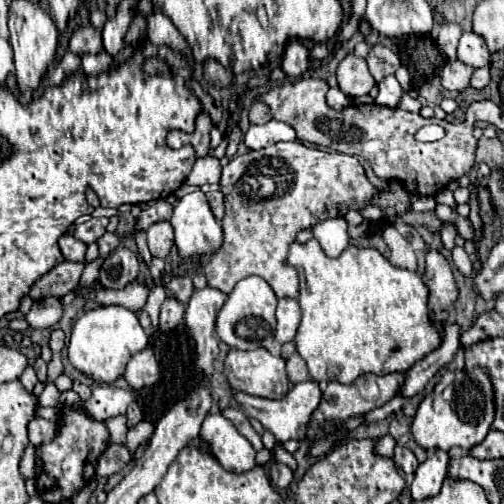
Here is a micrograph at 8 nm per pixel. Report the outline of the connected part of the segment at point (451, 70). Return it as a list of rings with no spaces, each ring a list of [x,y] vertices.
[[[449,62],[443,70],[441,70],[441,86],[445,90],[455,90],[455,92],[463,92],[469,86],[469,80],[473,76],[475,68],[465,64],[465,62]]]

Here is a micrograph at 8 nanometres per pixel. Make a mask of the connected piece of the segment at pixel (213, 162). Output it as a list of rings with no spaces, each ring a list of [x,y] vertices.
[[[207,156],[205,160],[203,158],[197,158],[197,162],[195,162],[195,166],[193,166],[193,170],[191,170],[186,183],[201,187],[204,184],[219,182],[221,171],[222,167],[217,158],[213,158],[213,156]]]

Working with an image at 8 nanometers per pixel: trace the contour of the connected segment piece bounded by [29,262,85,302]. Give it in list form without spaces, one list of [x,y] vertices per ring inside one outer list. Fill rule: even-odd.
[[[61,262],[31,286],[29,296],[35,302],[49,296],[63,298],[65,294],[77,288],[83,270],[85,270],[85,262]]]

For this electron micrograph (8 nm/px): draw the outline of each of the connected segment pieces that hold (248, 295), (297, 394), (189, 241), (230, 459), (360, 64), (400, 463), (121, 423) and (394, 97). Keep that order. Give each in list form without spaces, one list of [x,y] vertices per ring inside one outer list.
[[[261,276],[243,278],[235,290],[229,294],[225,306],[217,316],[217,336],[231,348],[253,350],[253,348],[273,348],[275,332],[275,306],[277,298],[269,284]]]
[[[307,380],[301,384],[295,384],[295,388],[283,398],[283,400],[269,400],[269,398],[257,398],[257,396],[249,396],[245,392],[235,392],[235,400],[237,404],[241,404],[243,412],[251,418],[257,418],[269,432],[275,434],[275,438],[279,442],[287,442],[287,440],[305,440],[307,436],[307,428],[309,428],[309,420],[313,416],[313,408],[317,408],[317,404],[321,404],[321,388],[315,380]]]
[[[201,190],[179,200],[171,216],[171,226],[175,230],[175,244],[181,258],[203,254],[201,264],[205,264],[223,242],[221,224],[217,224]]]
[[[209,414],[205,416],[203,420],[203,426],[201,426],[201,438],[207,442],[207,446],[211,448],[213,456],[217,458],[217,462],[229,470],[229,472],[249,472],[249,468],[257,468],[257,462],[255,462],[255,456],[257,452],[253,450],[253,446],[235,430],[235,426],[225,420],[221,414]]]
[[[347,54],[345,60],[339,64],[339,68],[337,68],[337,82],[339,82],[339,88],[349,98],[369,94],[369,90],[375,84],[365,58],[359,58],[355,54]]]
[[[395,446],[395,456],[393,456],[397,468],[401,468],[405,474],[413,474],[415,468],[419,466],[415,454],[409,450],[409,448],[403,448],[403,446]]]
[[[121,414],[121,416],[115,416],[111,420],[107,420],[107,426],[109,426],[109,434],[111,434],[111,440],[115,444],[125,444],[125,436],[127,436],[127,416]]]
[[[393,74],[385,76],[377,86],[379,86],[379,96],[375,98],[375,104],[387,106],[387,108],[397,108],[401,98],[403,98],[403,94],[405,94],[401,84],[397,82],[397,78]]]

